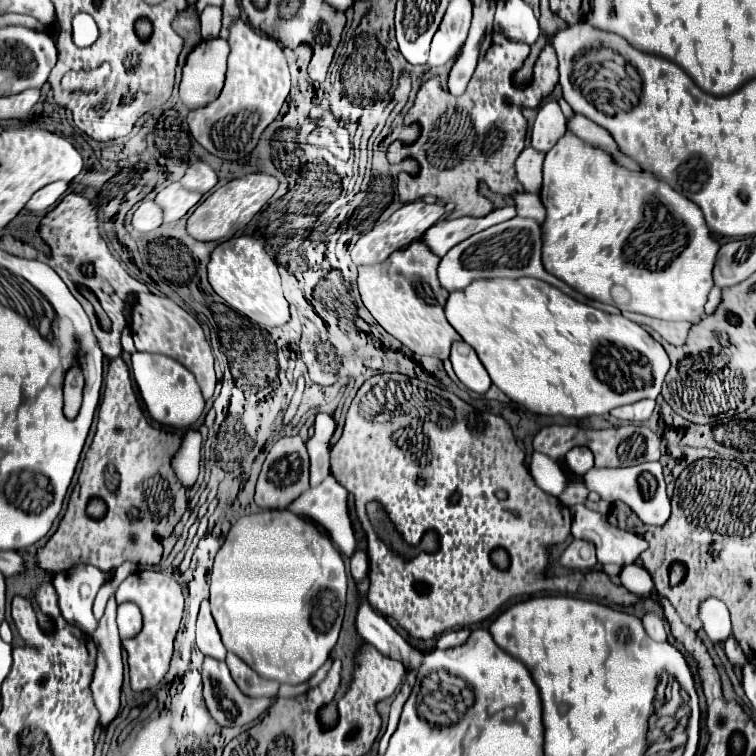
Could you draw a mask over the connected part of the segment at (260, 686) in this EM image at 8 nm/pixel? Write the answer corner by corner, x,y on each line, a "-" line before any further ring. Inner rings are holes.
233,652
227,654
227,666
231,670
233,680
237,682
237,686
241,688
241,692
245,692
247,696
259,698
259,696
275,696
279,690
279,682
275,680
265,680
261,678
255,670
251,670
239,656
235,656

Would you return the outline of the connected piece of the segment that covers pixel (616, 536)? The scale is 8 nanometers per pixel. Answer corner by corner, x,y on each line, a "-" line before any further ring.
583,504
573,506
573,510
576,513
572,519
571,535
576,539
599,542
597,560
601,564
613,562
617,566
627,566
639,558
639,552
647,550
649,544
641,536
611,526
607,515
590,510

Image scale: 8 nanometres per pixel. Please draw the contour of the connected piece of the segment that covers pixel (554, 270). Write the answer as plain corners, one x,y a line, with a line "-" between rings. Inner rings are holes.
565,132
545,156
541,200
547,208
547,220
543,224
543,266
549,274
605,304
615,304
611,288
619,284
629,292
629,302
625,302
625,310
629,312
659,320
699,322
707,294
713,288
711,270
721,244
709,232
703,212
695,202
649,172
629,172
617,166
607,152
589,146
571,132

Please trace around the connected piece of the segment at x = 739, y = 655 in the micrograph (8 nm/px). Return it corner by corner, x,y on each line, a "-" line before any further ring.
733,636
725,642
725,654
727,654
729,662
731,662
731,664
735,664
735,666
743,666
743,664
747,662
747,658
745,658
745,654
743,654
741,646
737,644
737,640
735,640

